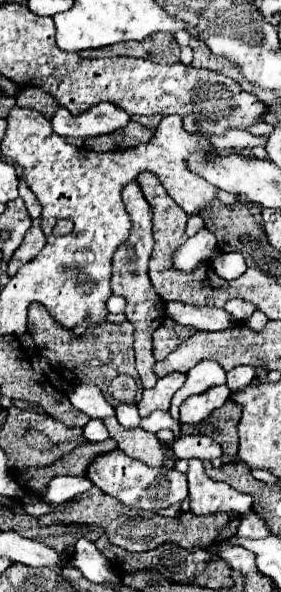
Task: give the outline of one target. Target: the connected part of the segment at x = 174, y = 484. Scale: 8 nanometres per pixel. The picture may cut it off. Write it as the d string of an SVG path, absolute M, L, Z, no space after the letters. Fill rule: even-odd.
M119 448L109 452L109 454L103 454L103 456L95 458L95 462L91 462L91 466L87 468L87 478L97 488L101 488L105 494L111 494L113 498L117 498L119 502L123 502L127 506L151 510L151 512L157 512L161 508L167 508L167 506L187 498L187 478L185 478L185 474L181 474L175 468L167 468L167 466L159 466L159 468L147 466L141 460L129 458Z

